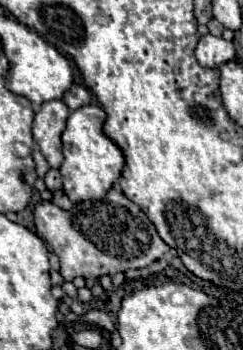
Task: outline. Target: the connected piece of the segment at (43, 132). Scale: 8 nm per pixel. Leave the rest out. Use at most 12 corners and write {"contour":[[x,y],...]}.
{"contour":[[45,102],[35,114],[33,137],[53,170],[63,164],[61,134],[69,108]]}

